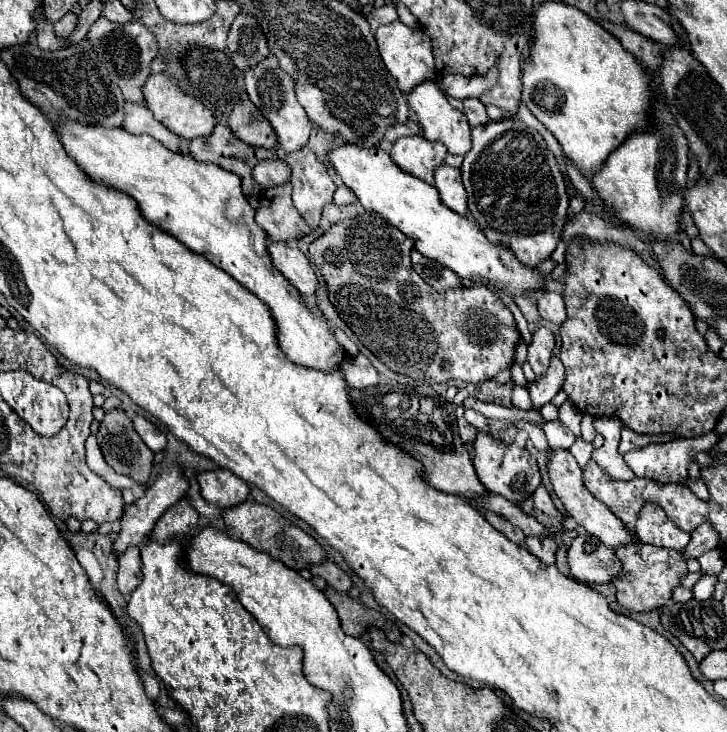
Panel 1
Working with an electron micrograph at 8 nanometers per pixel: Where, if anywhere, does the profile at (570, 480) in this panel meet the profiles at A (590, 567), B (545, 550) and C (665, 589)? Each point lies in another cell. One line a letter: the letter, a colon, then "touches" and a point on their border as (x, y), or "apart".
A: touches (598, 539)
B: apart
C: touches (625, 544)

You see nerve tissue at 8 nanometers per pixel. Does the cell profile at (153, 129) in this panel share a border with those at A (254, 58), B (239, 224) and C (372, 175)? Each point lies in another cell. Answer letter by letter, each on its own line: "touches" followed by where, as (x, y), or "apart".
A: apart
B: touches (150, 136)
C: apart

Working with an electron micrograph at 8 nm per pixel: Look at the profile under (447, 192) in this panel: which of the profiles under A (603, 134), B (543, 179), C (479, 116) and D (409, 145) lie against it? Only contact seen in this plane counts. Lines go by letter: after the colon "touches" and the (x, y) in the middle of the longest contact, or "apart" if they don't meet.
A: apart
B: touches (465, 191)
C: apart
D: touches (433, 173)

